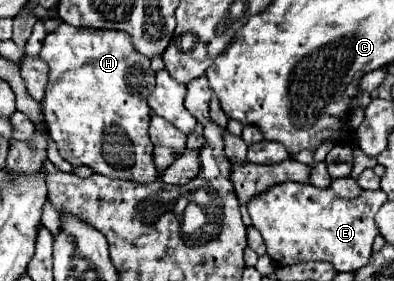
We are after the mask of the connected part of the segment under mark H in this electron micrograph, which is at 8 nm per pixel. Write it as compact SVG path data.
M63 22L57 30L45 36L39 58L49 66L45 96L39 104L45 116L47 132L51 132L51 138L57 142L59 154L73 166L87 164L93 172L109 178L123 176L135 182L157 180L159 172L153 166L153 144L147 132L151 120L147 98L155 88L155 72L151 70L151 60L137 52L131 36L119 30L75 28Z

